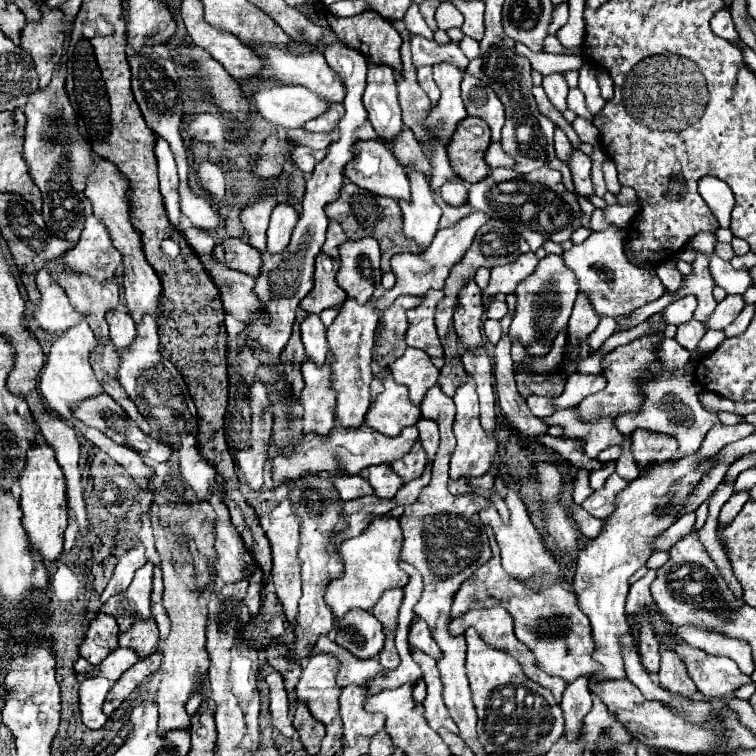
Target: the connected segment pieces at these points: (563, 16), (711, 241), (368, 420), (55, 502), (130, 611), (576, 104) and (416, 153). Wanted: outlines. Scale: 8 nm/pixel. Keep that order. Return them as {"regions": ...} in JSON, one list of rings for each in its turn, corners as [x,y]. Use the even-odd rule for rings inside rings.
{"regions":[[[[567,2],[557,4],[557,6],[553,8],[553,16],[551,16],[551,24],[549,24],[547,34],[557,34],[557,30],[559,30],[561,26],[565,26],[565,24],[567,24]]],[[[697,234],[697,236],[693,236],[690,243],[695,251],[702,254],[709,254],[714,252],[717,238],[715,238],[715,234]]],[[[391,376],[383,382],[385,390],[379,394],[365,414],[365,424],[385,436],[399,436],[405,426],[415,426],[421,410],[409,402],[407,388],[397,384]]],[[[35,442],[27,452],[25,470],[19,476],[19,484],[23,526],[27,530],[27,536],[41,558],[45,562],[53,562],[63,552],[63,532],[67,528],[67,486],[61,466],[55,460],[55,452],[47,442]]],[[[147,562],[143,568],[135,572],[135,578],[125,592],[111,596],[101,606],[103,614],[115,616],[121,632],[127,632],[139,620],[151,618],[151,612],[149,612],[151,576],[153,576],[153,564]]],[[[571,88],[571,90],[569,90],[567,104],[569,104],[569,108],[571,108],[577,116],[583,116],[583,118],[587,118],[587,120],[593,118],[593,116],[589,114],[589,110],[585,108],[585,102],[581,102],[581,92],[579,92],[579,88]]],[[[407,126],[393,140],[393,154],[403,166],[411,164],[413,168],[419,168],[421,172],[425,172],[427,178],[429,178],[429,160],[427,160],[427,156],[423,156],[421,146],[417,144],[413,132]]]]}

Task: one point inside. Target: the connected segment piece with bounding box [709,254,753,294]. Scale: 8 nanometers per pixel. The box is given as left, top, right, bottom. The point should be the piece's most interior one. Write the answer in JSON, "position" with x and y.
{"position":[733,281]}

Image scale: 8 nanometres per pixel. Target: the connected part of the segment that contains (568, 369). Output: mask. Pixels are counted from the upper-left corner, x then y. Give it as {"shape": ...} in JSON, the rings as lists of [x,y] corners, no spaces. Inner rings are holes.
{"shape":[[[579,292],[571,320],[569,320],[569,354],[563,366],[563,377],[576,372],[579,360],[591,354],[591,348],[587,346],[587,336],[595,330],[599,319],[600,316],[589,302],[589,296],[585,296],[585,292]]]}

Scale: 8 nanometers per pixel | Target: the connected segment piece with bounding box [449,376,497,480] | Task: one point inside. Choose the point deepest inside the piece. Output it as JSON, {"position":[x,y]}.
{"position":[473,456]}

